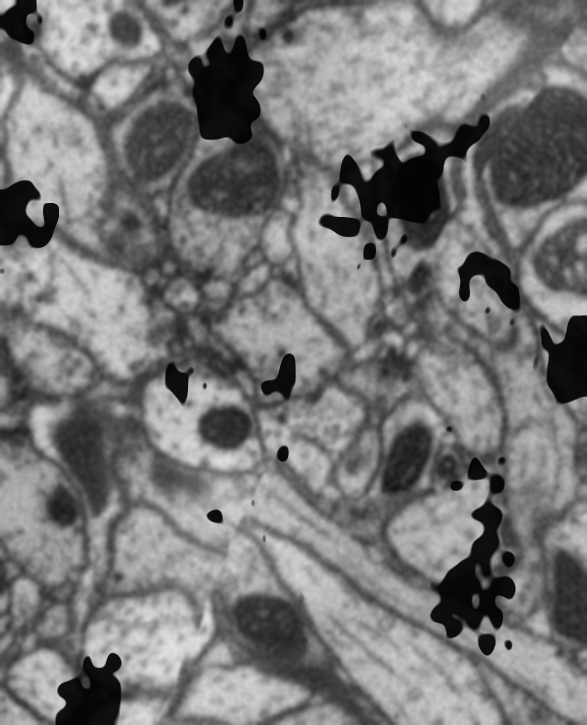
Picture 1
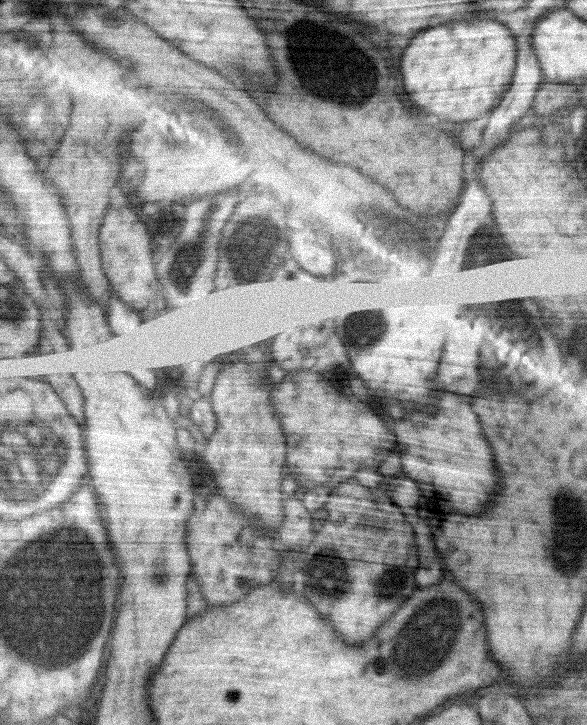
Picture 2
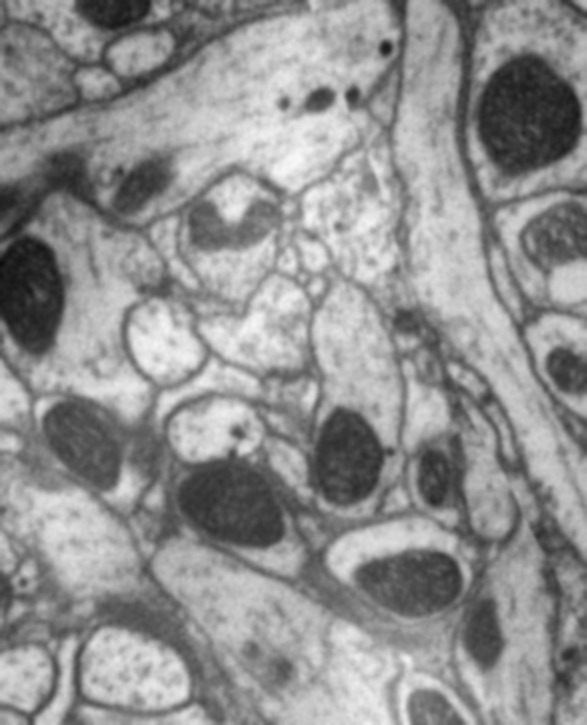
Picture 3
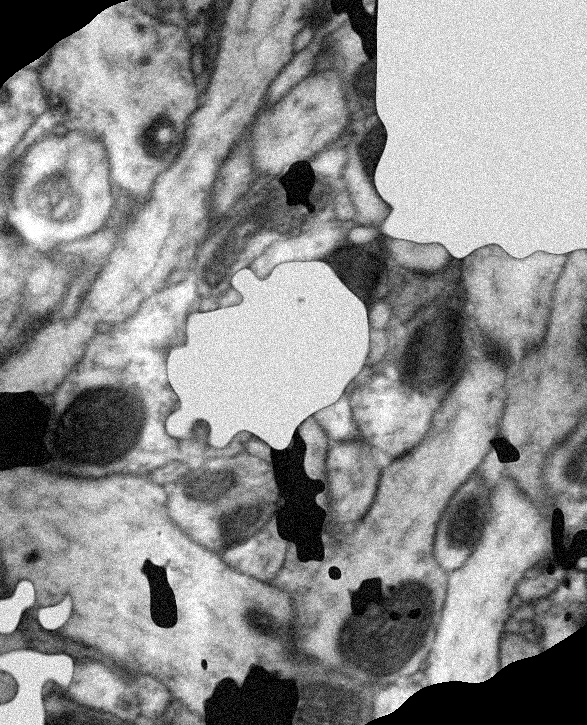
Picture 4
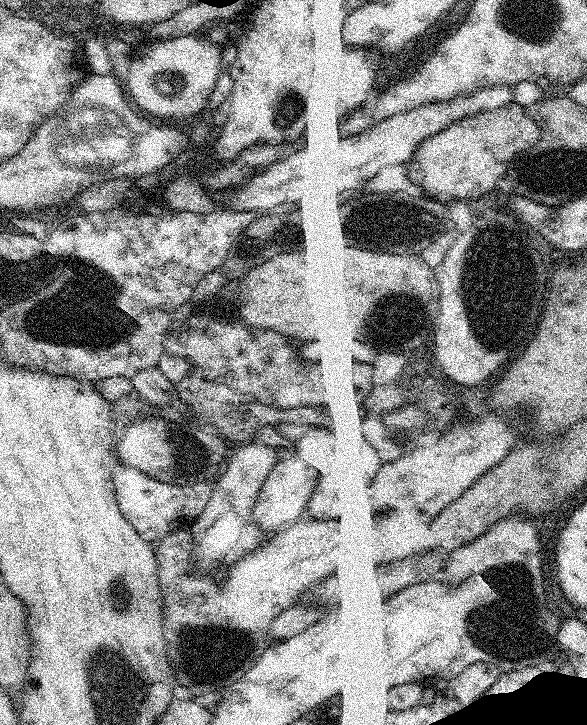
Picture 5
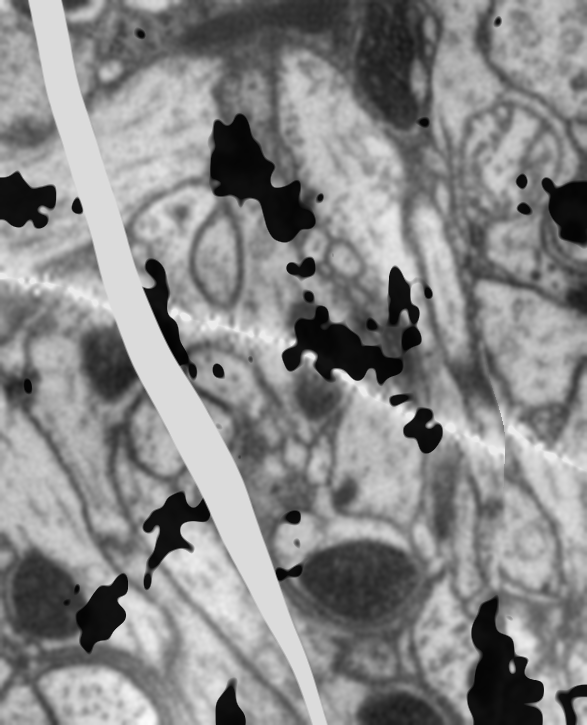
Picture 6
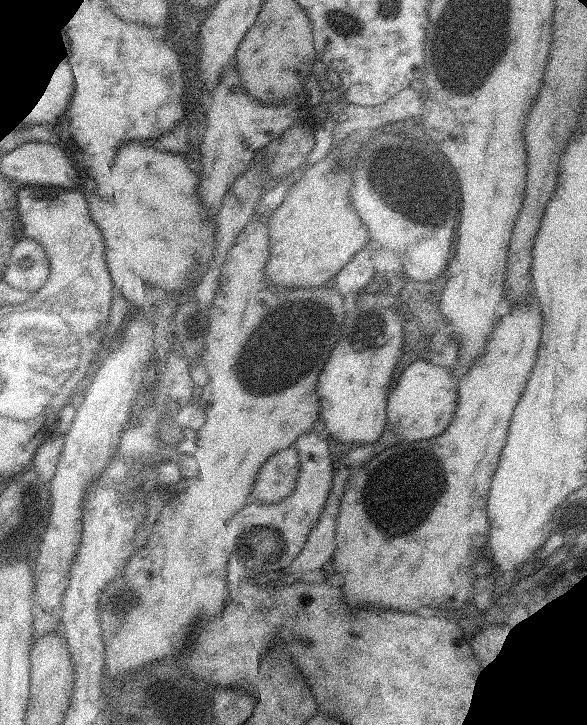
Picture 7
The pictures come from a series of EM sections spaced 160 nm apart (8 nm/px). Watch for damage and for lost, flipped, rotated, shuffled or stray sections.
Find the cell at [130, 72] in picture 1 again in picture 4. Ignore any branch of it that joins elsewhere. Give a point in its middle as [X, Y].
[90, 682]

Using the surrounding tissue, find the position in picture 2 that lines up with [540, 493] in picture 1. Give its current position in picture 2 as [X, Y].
[71, 190]

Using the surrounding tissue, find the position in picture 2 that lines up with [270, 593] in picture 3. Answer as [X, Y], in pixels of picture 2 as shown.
[329, 138]

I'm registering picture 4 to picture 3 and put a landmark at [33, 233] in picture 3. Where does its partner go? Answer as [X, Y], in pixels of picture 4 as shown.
[322, 667]

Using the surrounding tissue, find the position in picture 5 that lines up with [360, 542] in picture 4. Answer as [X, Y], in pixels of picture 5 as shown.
[241, 557]

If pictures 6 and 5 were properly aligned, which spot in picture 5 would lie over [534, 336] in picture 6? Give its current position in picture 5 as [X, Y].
[272, 115]

